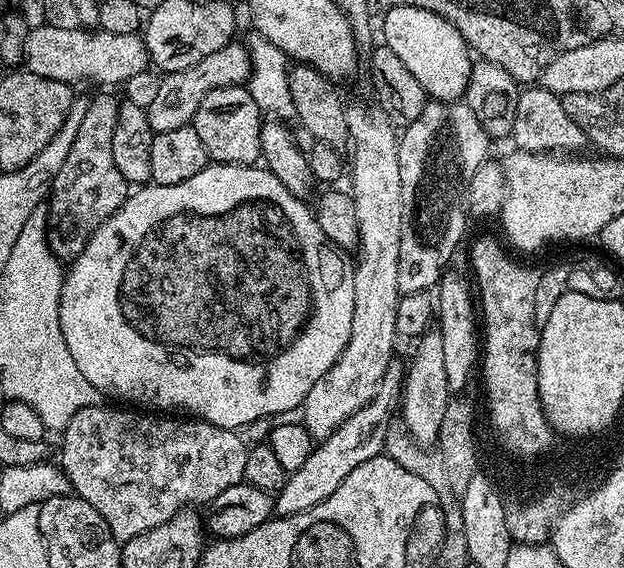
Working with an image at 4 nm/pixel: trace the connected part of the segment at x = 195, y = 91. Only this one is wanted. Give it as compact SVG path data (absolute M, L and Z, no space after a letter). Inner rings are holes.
M234 40L229 45L219 48L219 52L211 52L211 56L203 56L199 64L191 64L191 68L165 74L155 88L155 96L151 104L145 107L145 115L151 124L154 134L170 131L171 128L188 126L192 123L199 104L203 104L205 95L215 88L228 86L245 86L249 74L253 70L253 62L249 59L248 49Z

